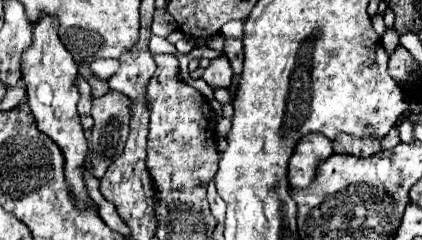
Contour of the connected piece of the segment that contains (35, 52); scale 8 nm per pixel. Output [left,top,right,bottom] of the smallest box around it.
[22,16,94,208]

